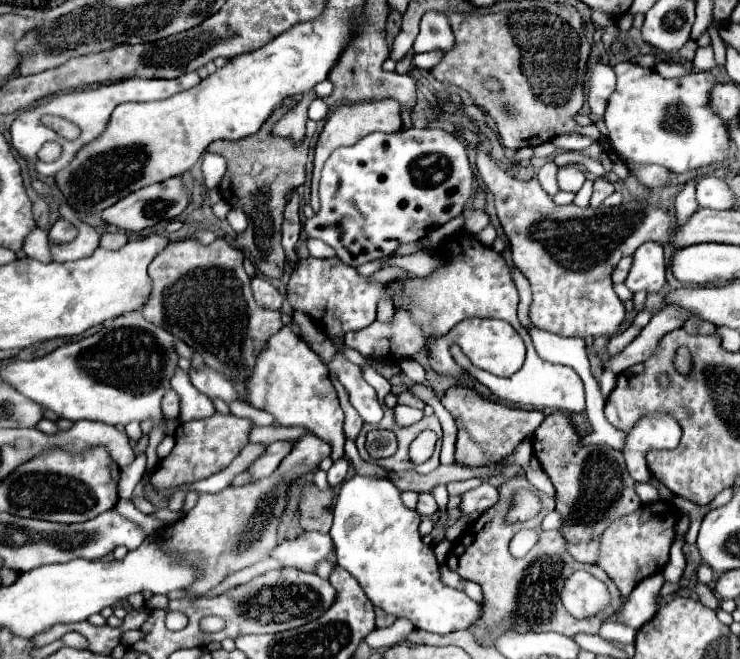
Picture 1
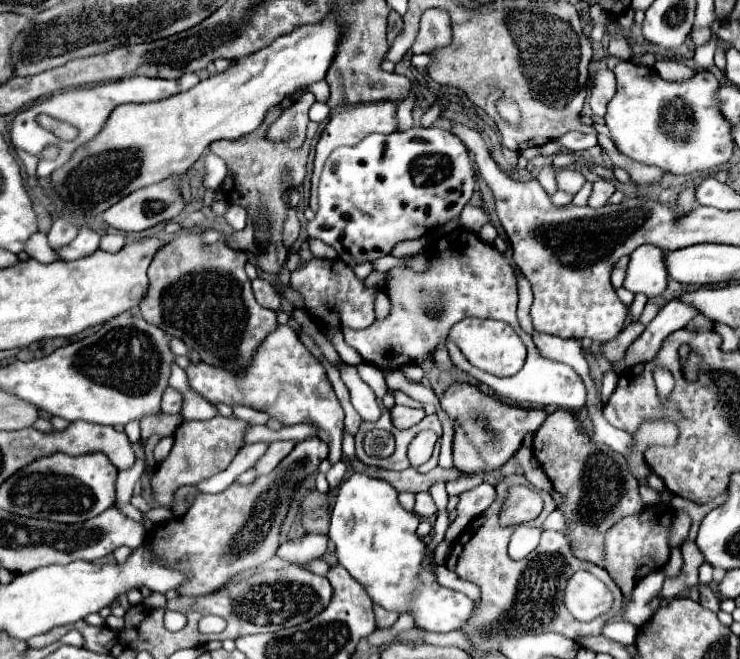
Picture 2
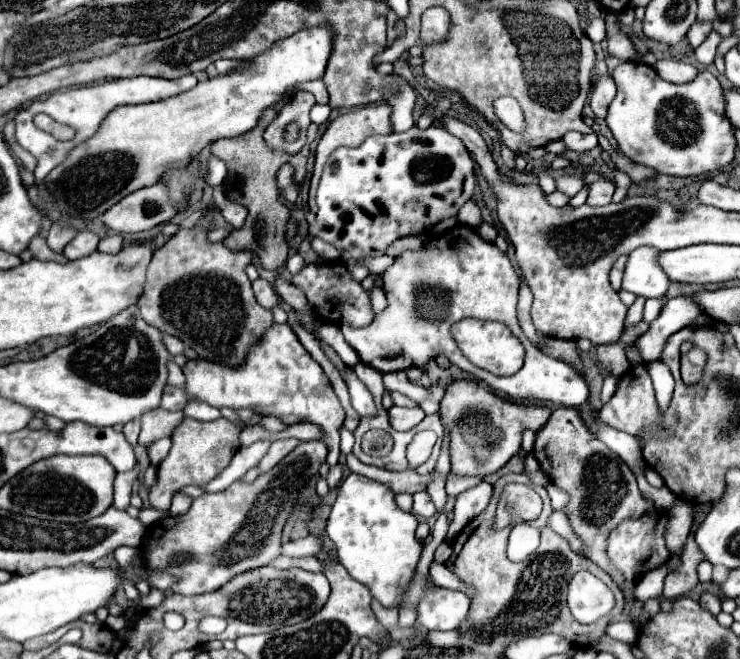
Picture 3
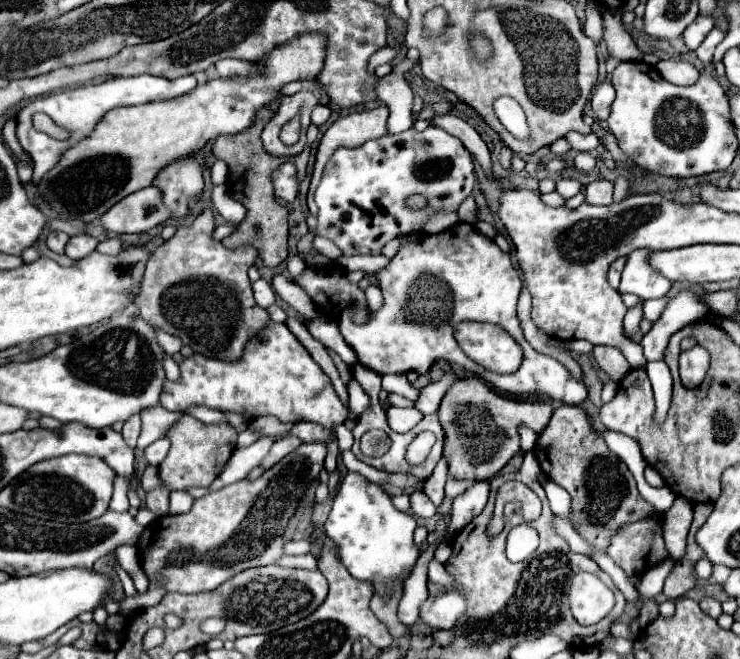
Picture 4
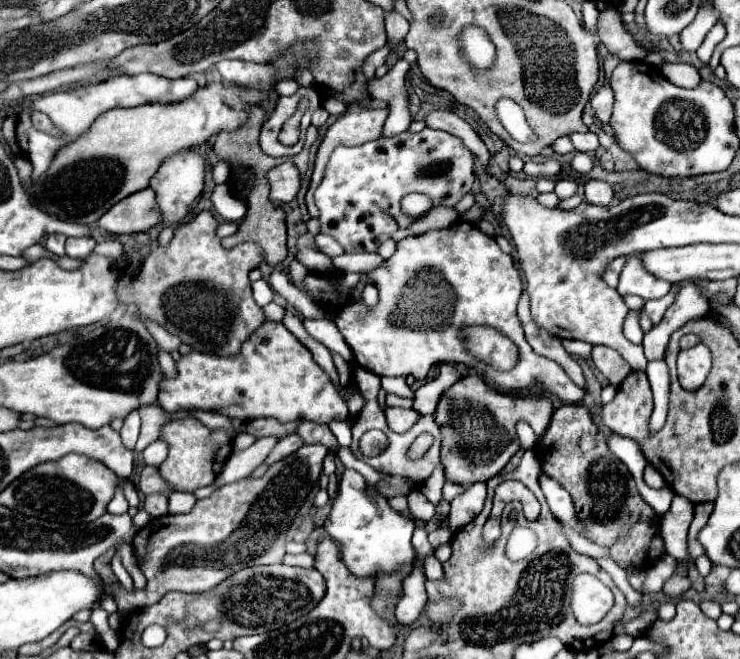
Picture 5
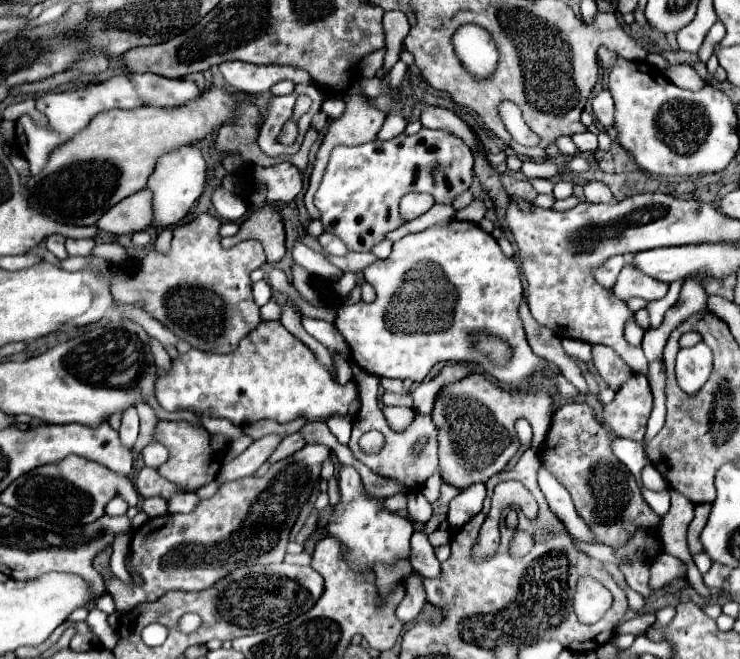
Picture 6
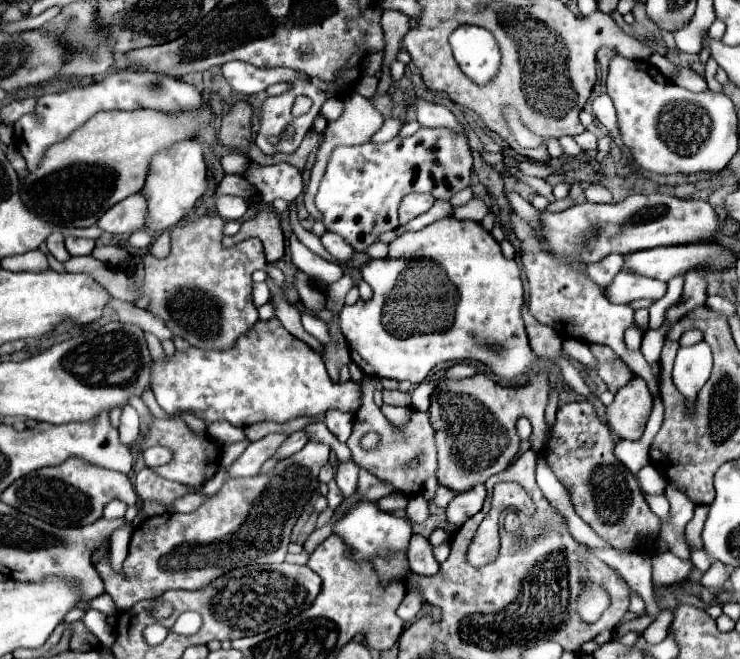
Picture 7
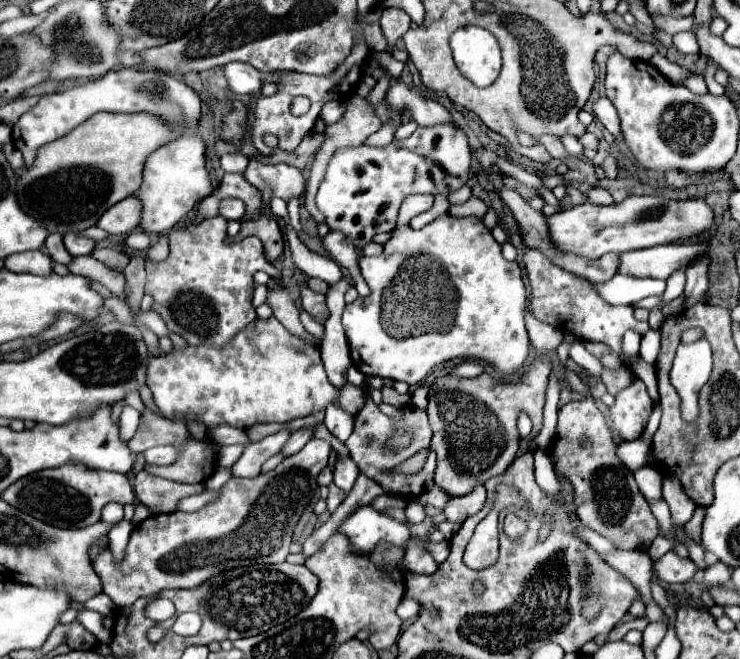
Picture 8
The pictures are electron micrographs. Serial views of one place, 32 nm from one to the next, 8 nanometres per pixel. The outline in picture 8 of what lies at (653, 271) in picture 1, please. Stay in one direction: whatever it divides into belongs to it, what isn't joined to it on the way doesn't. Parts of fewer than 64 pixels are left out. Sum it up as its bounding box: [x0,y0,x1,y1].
[594,274,666,304]

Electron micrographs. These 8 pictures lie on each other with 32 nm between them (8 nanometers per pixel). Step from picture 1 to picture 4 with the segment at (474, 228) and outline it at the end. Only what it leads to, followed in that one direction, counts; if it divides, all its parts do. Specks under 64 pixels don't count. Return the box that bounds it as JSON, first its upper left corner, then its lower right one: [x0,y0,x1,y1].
[458,196,478,224]

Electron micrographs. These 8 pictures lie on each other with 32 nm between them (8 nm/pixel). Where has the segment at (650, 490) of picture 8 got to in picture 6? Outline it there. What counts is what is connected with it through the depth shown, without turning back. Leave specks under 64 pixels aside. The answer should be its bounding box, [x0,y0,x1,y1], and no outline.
[642,464,668,492]

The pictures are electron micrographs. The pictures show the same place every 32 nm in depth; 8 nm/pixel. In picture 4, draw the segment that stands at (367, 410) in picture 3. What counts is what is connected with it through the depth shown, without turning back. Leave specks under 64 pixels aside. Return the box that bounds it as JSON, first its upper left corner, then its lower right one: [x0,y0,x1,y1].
[348,378,370,414]

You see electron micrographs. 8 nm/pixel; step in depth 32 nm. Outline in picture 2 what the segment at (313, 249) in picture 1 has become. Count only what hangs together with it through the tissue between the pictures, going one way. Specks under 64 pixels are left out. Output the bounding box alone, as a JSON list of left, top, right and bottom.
[310,240,338,258]

